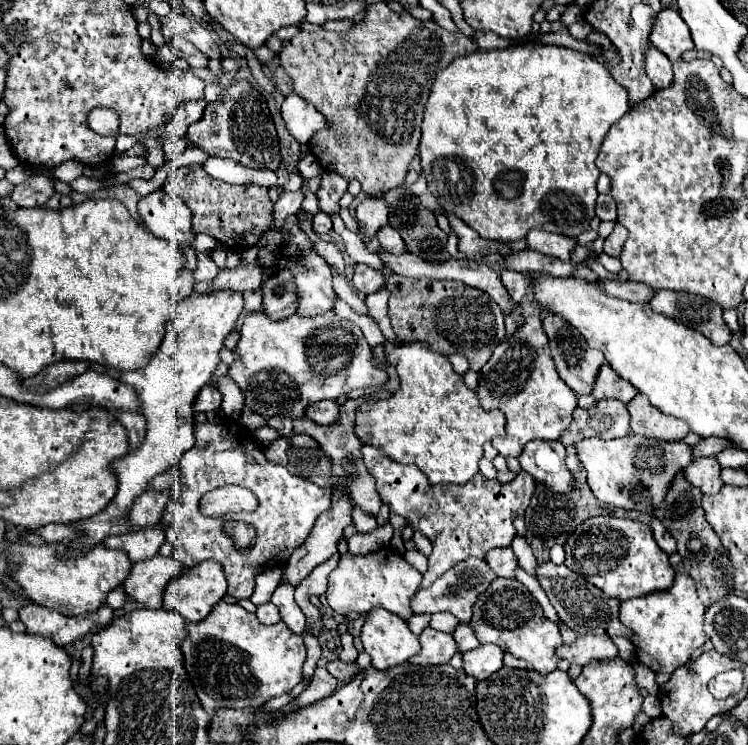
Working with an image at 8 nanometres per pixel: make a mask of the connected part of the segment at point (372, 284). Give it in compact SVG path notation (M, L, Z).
M356 264L356 272L354 272L352 282L358 292L374 294L384 286L384 274L380 270L366 266L366 264Z

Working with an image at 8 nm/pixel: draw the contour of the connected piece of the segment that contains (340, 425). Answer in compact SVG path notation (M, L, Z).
M346 400L342 406L348 406L348 410L342 410L340 418L330 426L320 426L316 422L310 422L308 418L293 419L282 416L270 418L267 425L276 428L281 436L290 436L294 433L304 433L312 436L322 446L322 452L326 452L328 458L332 460L332 482L346 482L346 486L350 486L350 496L354 498L354 504L358 504L364 512L376 516L378 510L380 510L380 496L376 492L374 478L370 478L366 466L362 466L362 452L360 452L362 442L354 434L354 418L356 418L356 408L360 406L360 402L358 400Z

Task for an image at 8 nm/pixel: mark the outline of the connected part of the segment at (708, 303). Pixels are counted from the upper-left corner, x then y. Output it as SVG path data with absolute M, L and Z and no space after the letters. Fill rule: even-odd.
M660 290L654 294L654 302L650 302L650 306L698 330L716 346L724 346L732 338L732 332L722 318L722 308L714 300L706 300L694 294L674 294L670 290Z

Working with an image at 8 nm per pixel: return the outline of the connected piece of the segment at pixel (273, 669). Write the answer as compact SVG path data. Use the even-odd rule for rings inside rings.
M218 602L200 624L188 624L182 650L188 678L208 714L218 708L258 708L270 698L290 692L302 682L302 664L306 660L302 636L290 634L284 622L262 626L254 614L226 602Z

